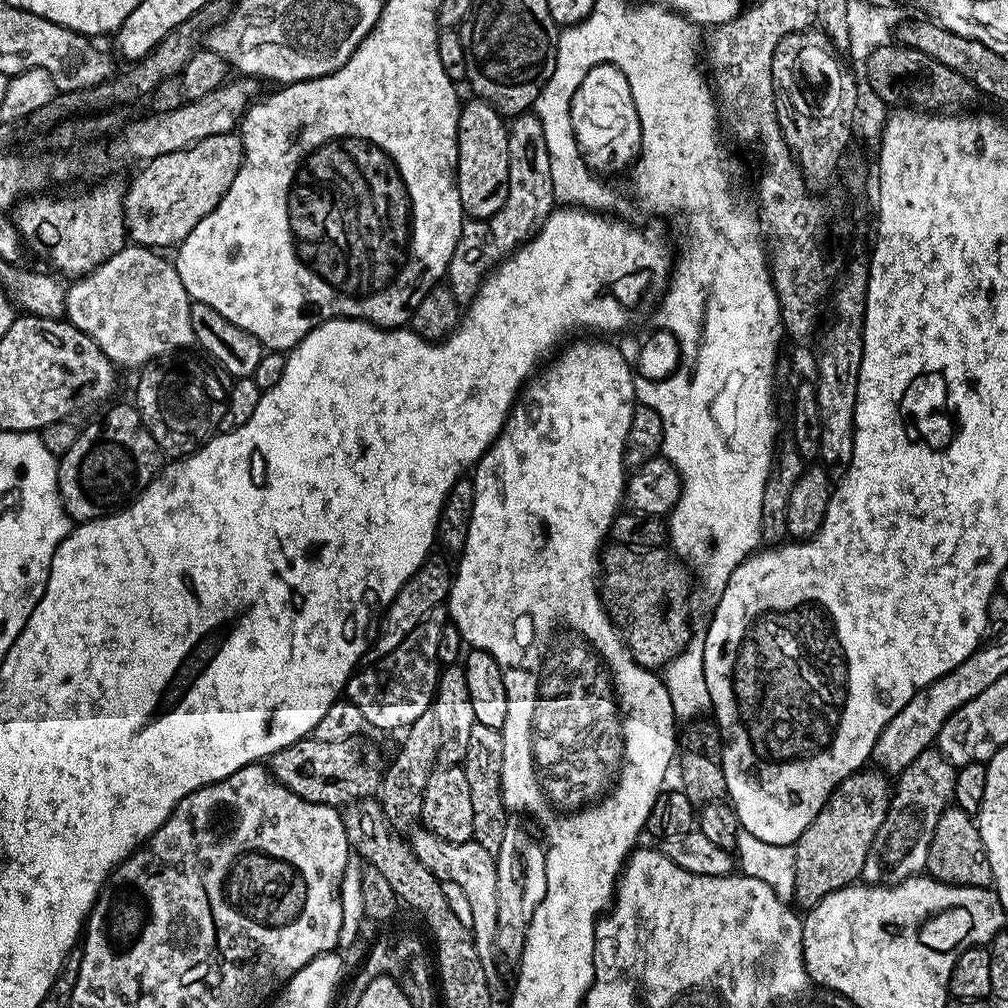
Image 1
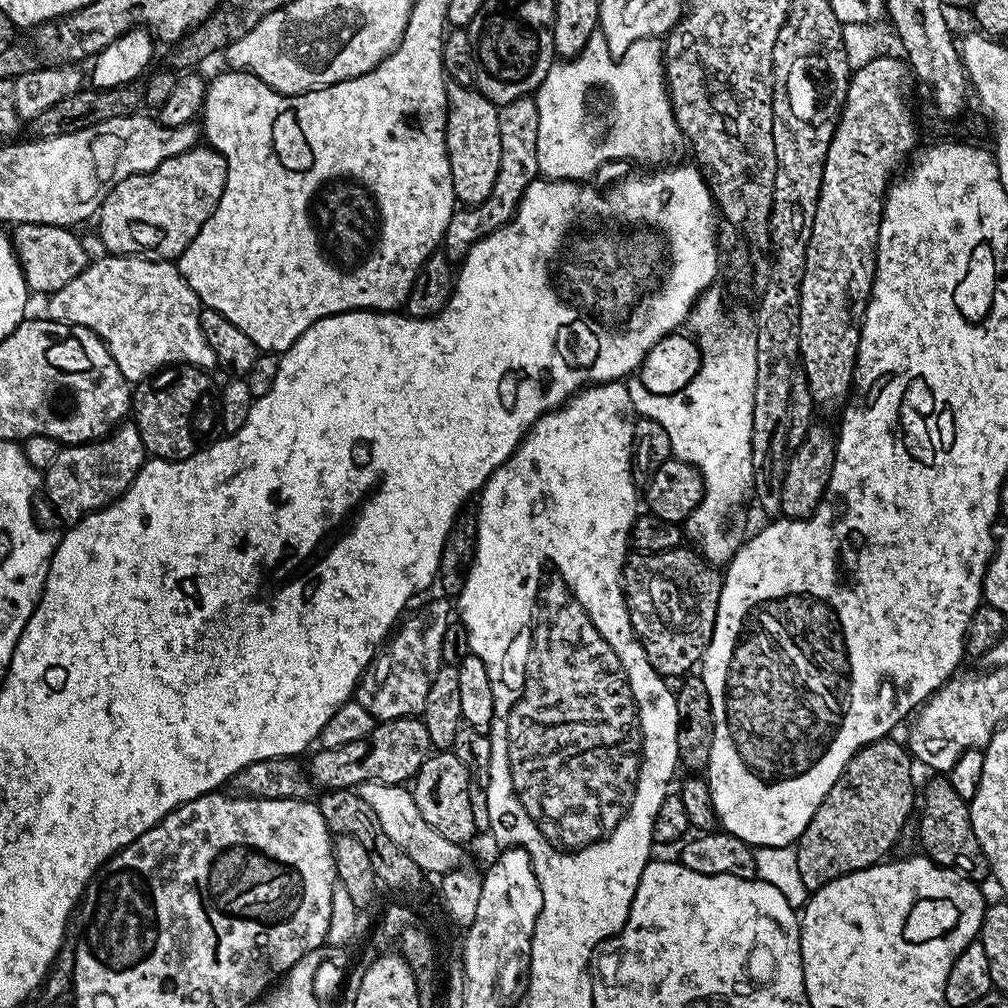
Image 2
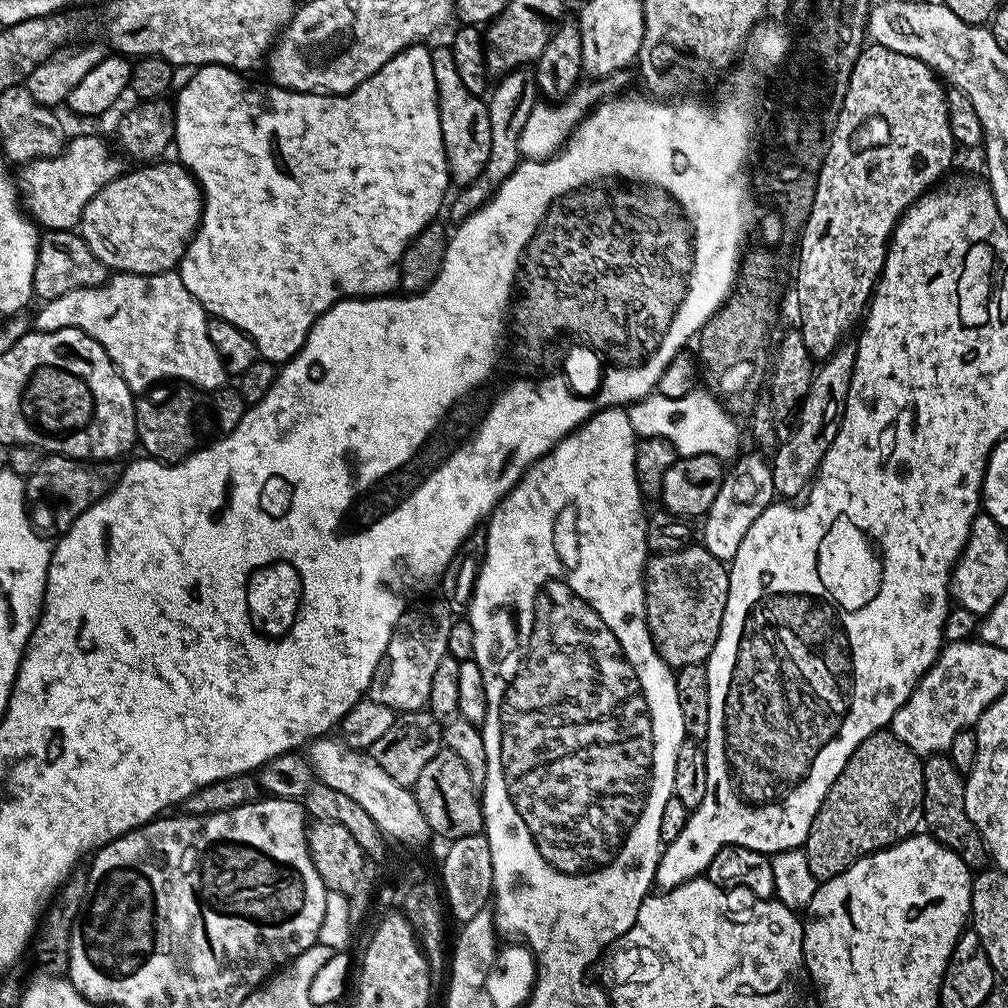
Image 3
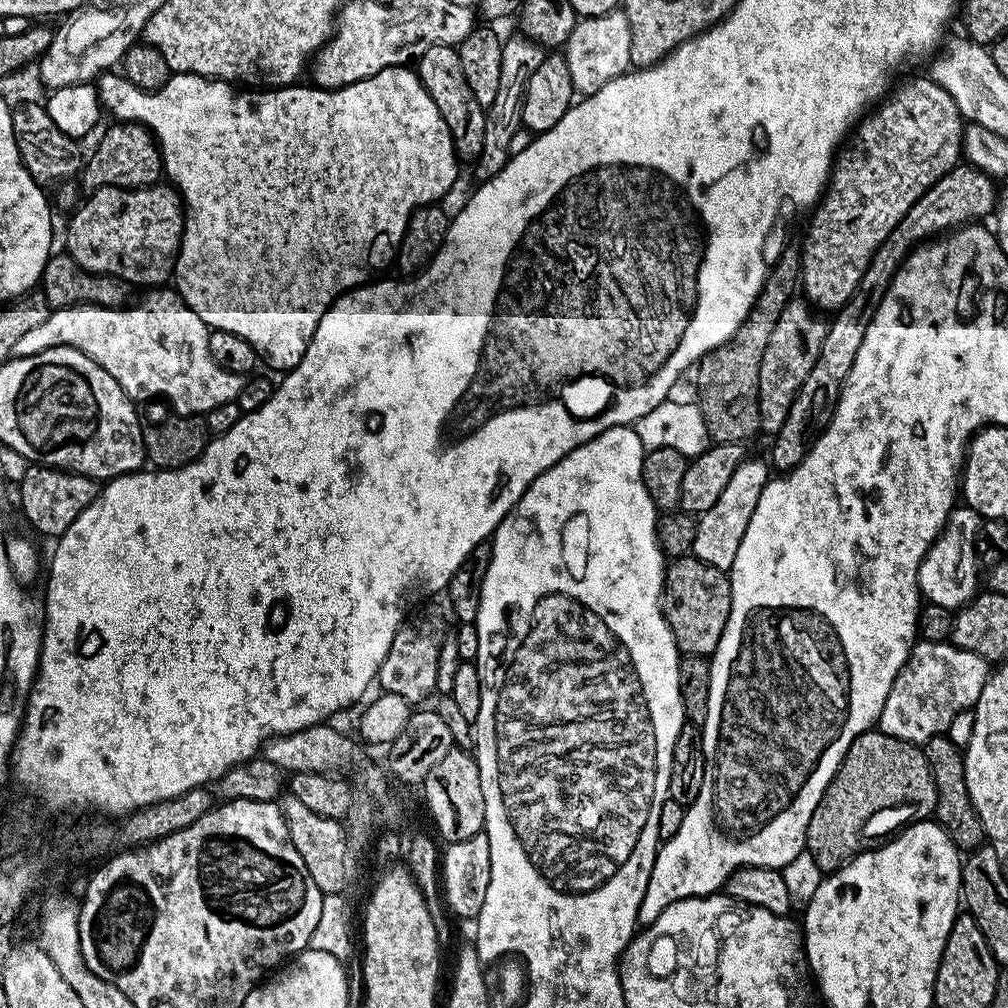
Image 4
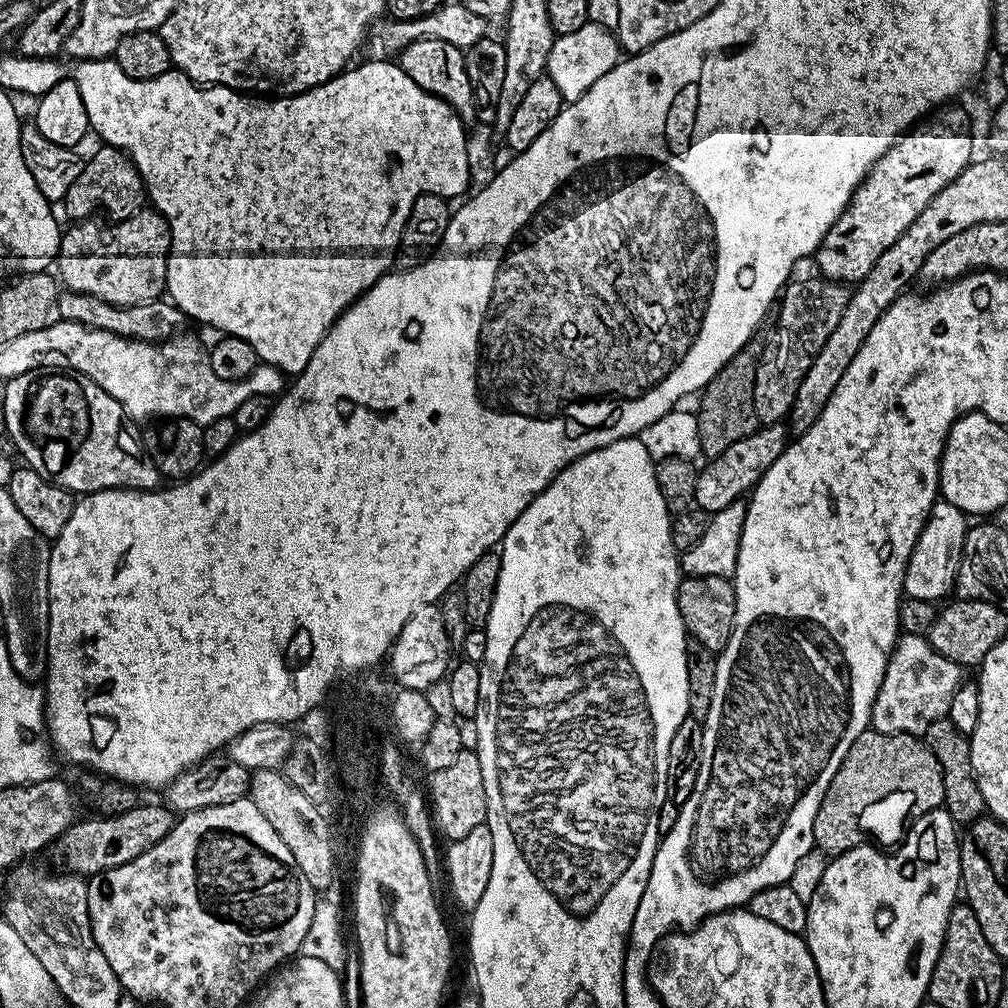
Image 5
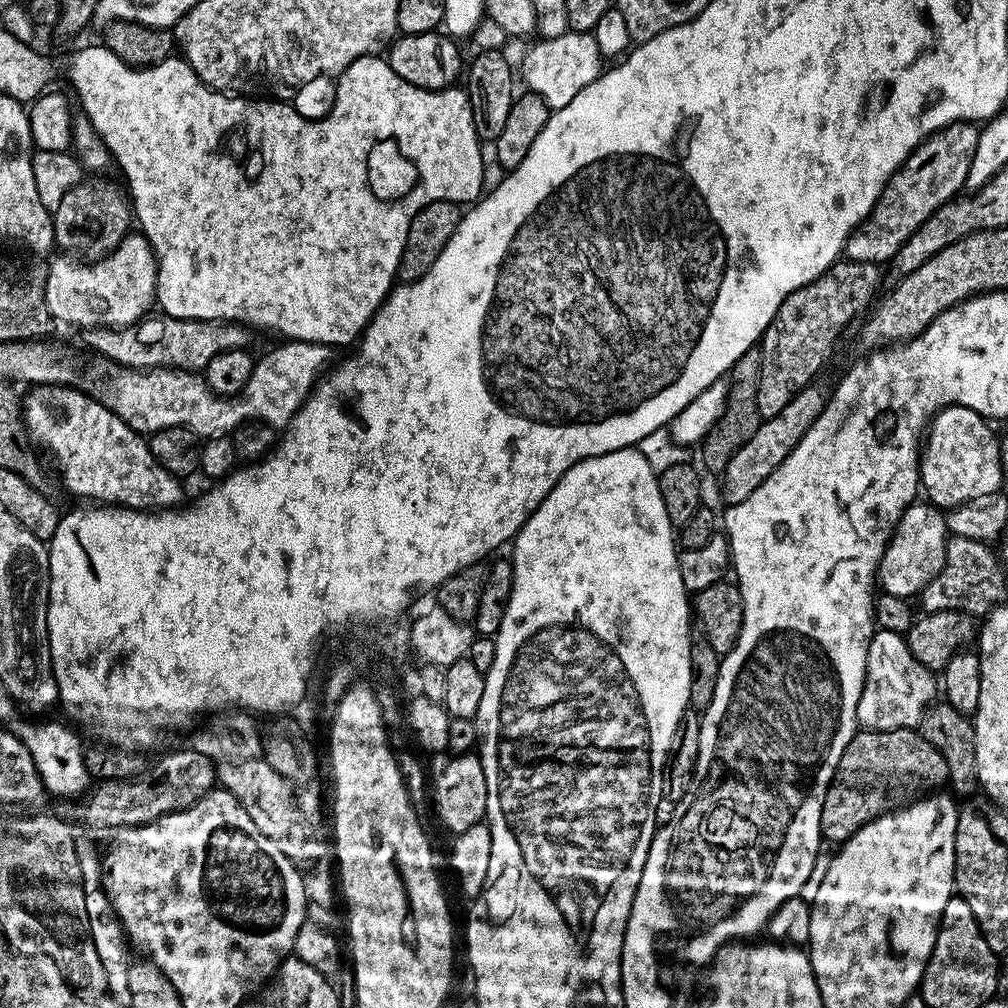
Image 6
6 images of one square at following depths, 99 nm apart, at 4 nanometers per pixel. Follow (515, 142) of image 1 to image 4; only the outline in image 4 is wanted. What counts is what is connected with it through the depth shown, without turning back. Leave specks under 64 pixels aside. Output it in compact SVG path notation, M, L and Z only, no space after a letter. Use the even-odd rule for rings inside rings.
M527 35L507 37L502 46L502 78L498 82L498 98L487 108L486 134L482 141L480 155L475 157L477 181L489 180L497 176L508 165L513 155L510 150L510 141L516 132L521 131L520 107L524 104L524 91L530 82L530 74L542 66L546 55L545 49L535 40L528 39Z

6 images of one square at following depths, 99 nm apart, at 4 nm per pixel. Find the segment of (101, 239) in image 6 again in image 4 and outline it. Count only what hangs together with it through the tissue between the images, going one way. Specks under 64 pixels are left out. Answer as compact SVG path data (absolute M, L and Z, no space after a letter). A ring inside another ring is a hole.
M112 122L100 136L96 149L86 156L82 177L88 190L114 186L121 190L146 188L157 183L162 176L160 149L147 128L131 122Z

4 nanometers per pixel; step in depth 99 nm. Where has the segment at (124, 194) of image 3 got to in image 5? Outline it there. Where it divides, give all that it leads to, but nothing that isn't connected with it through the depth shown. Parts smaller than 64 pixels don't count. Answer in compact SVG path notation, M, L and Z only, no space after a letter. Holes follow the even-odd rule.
M141 210L130 218L108 224L89 218L63 229L58 257L58 276L63 287L102 298L117 308L161 299L166 292L168 257L172 250L166 218L155 210Z

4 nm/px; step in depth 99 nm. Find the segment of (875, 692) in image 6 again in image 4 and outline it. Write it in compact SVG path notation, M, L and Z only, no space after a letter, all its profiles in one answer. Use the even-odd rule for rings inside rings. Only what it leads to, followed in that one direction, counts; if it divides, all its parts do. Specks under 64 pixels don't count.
M920 640L911 645L908 661L902 666L898 678L894 678L894 686L890 686L890 694L886 694L886 706L882 706L878 721L879 731L894 738L902 738L917 746L923 746L931 736L945 735L950 722L954 722L954 714L975 709L989 675L989 661L982 659L978 654L957 648L951 642L939 644Z

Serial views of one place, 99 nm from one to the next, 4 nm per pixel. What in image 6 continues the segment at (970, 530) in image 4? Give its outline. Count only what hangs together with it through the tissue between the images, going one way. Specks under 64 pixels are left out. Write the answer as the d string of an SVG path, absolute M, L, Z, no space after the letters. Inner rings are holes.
M927 503L912 504L896 523L896 529L882 554L878 584L886 596L919 597L924 587L935 578L946 562L946 546L950 539L945 513Z

